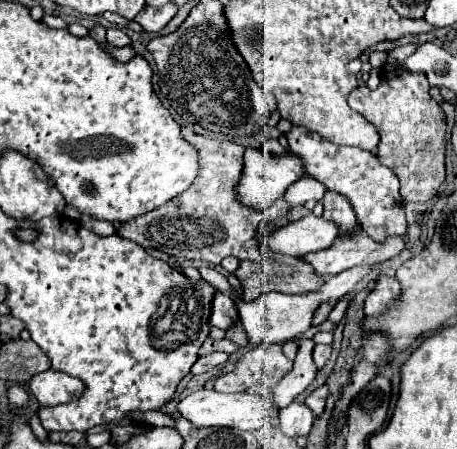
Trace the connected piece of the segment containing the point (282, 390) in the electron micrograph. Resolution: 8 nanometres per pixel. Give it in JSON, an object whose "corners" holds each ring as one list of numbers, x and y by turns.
{"corners":[[308,338,298,340,298,356,294,360,294,368,274,388,274,402,278,408,288,406,314,380,318,370,314,368,312,362,312,348,314,348,314,340]]}

